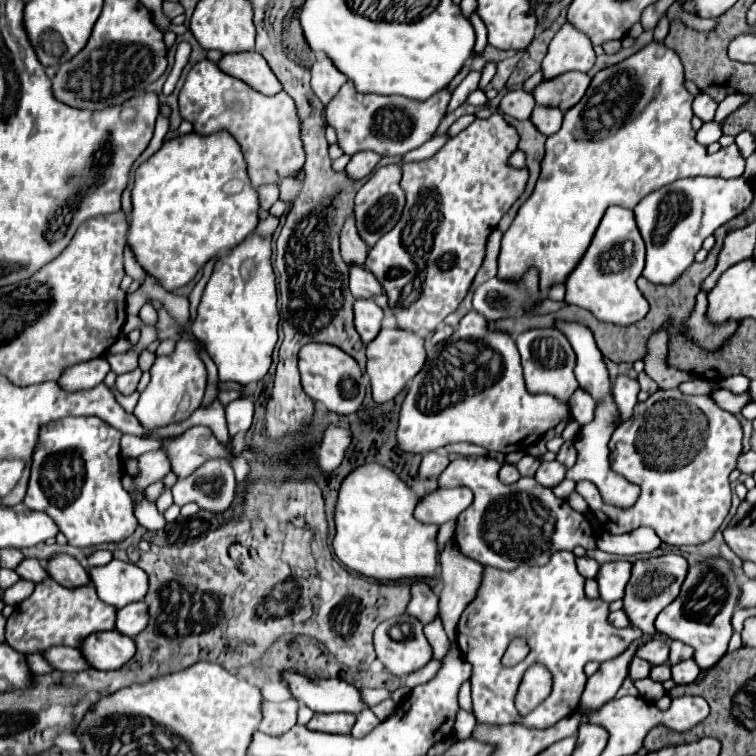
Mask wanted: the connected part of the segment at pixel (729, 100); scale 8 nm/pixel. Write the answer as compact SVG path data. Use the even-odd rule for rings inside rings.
M728 95L721 103L718 104L713 120L717 122L724 121L727 115L741 107L741 105L747 101L749 101L749 95Z

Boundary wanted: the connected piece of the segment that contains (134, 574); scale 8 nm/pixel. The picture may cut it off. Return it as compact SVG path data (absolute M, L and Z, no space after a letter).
M113 559L107 565L91 567L89 577L97 595L117 609L141 601L147 593L147 573L129 561Z

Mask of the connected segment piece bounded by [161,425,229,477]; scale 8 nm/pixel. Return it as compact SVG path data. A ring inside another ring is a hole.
M197 425L181 435L165 437L161 449L165 451L171 471L177 477L189 477L207 457L227 457L227 449L215 439L209 427Z

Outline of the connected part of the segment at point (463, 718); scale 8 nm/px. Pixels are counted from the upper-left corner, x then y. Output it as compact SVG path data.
M460 708L457 713L456 722L453 729L455 738L458 740L463 740L470 737L474 731L475 725L476 719L474 715Z

